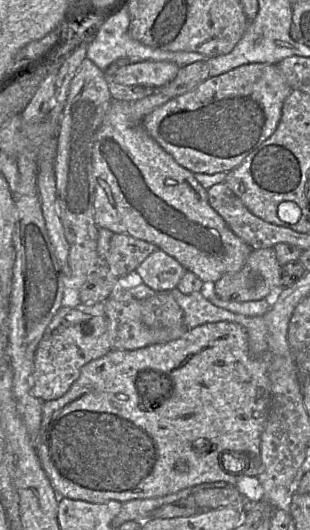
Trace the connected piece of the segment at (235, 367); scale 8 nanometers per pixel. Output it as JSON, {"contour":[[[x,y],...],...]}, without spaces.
{"contour":[[[233,322],[207,323],[197,326],[179,339],[149,345],[136,350],[111,350],[101,358],[84,365],[79,378],[62,397],[43,402],[40,432],[36,450],[42,468],[60,498],[103,504],[111,500],[124,503],[176,493],[202,483],[224,481],[234,485],[241,476],[257,476],[261,467],[260,441],[270,409],[270,386],[267,361],[251,354],[245,329]]]}

